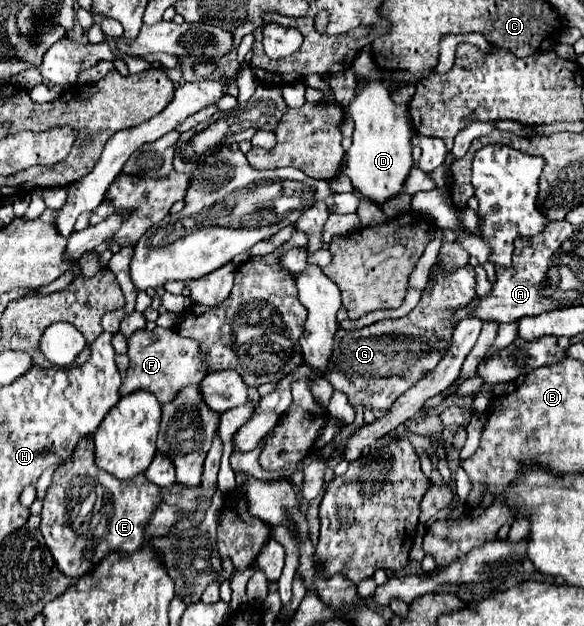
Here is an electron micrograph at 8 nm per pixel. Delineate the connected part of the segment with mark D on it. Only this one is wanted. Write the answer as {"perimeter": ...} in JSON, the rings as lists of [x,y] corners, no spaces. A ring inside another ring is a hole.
{"perimeter":[[[362,51],[354,63],[352,69],[358,77],[370,79],[364,91],[356,97],[356,101],[350,105],[350,115],[354,119],[354,135],[352,135],[352,147],[346,151],[346,163],[342,165],[342,171],[352,179],[352,185],[356,191],[360,191],[364,197],[376,201],[382,205],[388,197],[398,195],[408,171],[412,169],[412,147],[410,139],[414,135],[410,125],[410,113],[408,107],[396,105],[390,99],[390,91],[382,85],[380,73],[376,71],[374,59],[370,53]]]}

